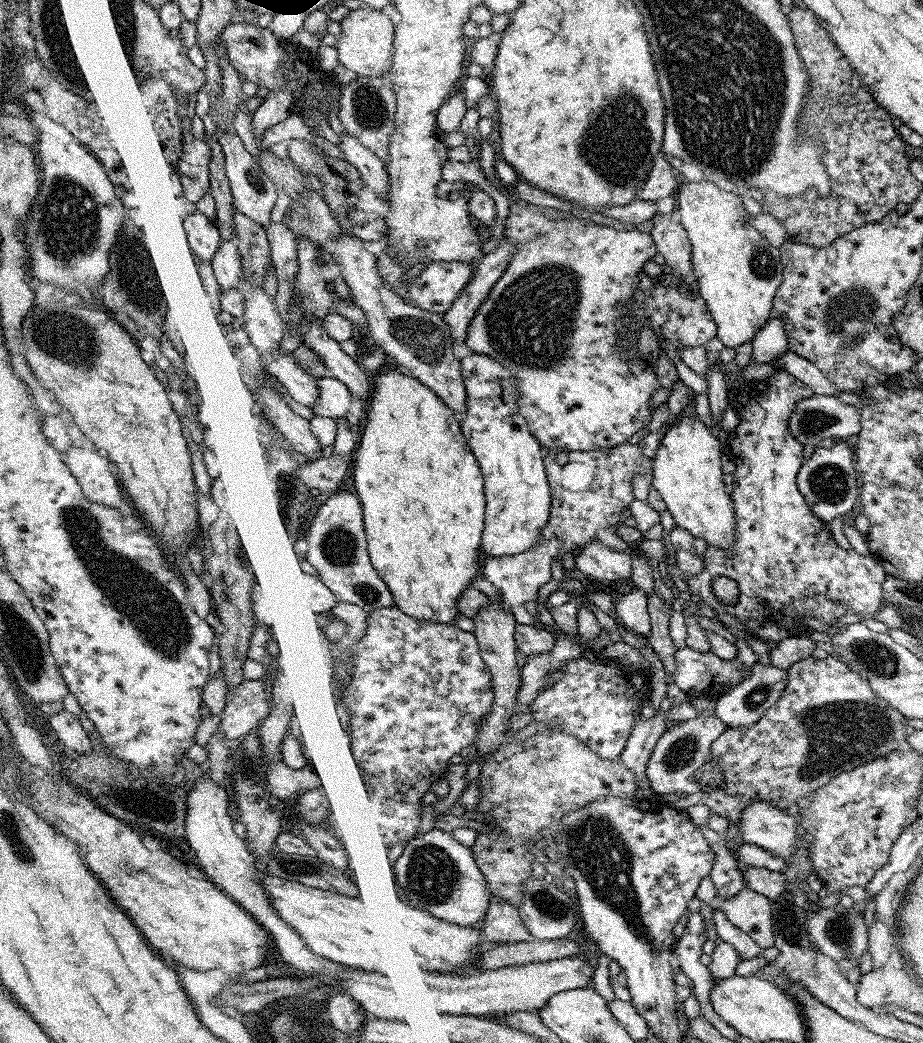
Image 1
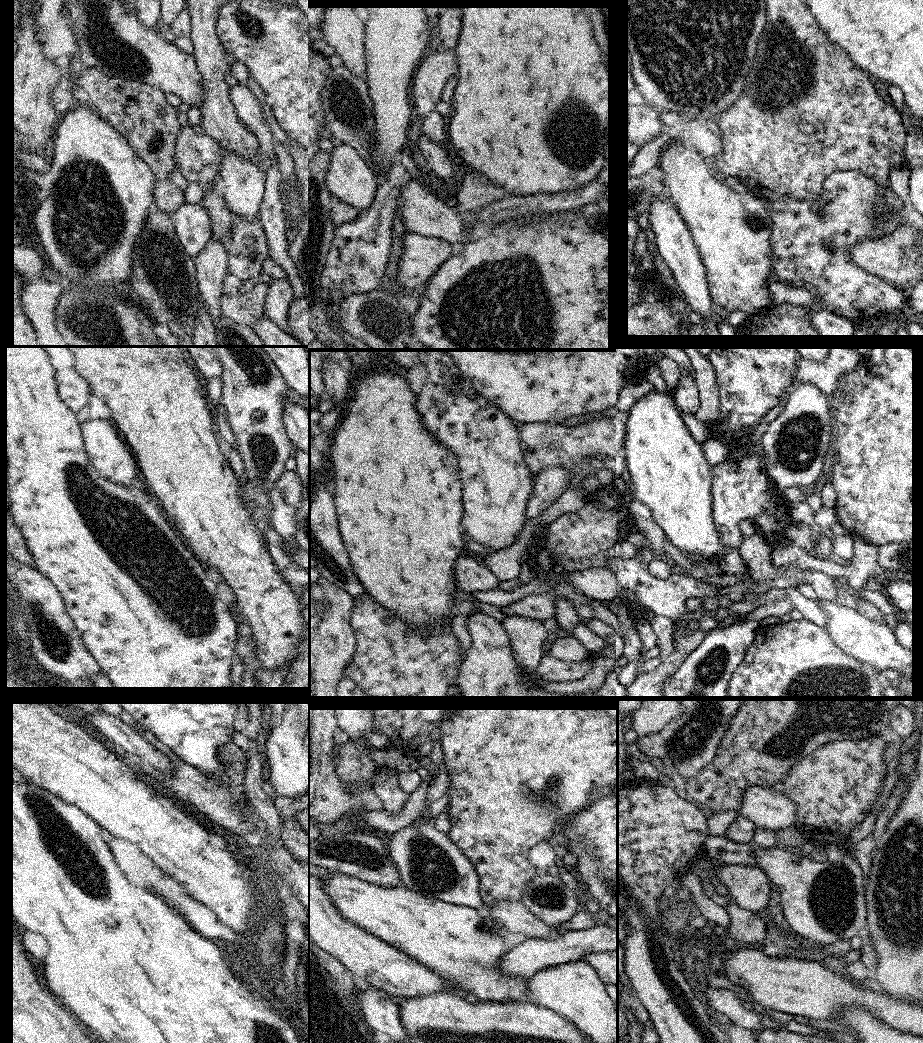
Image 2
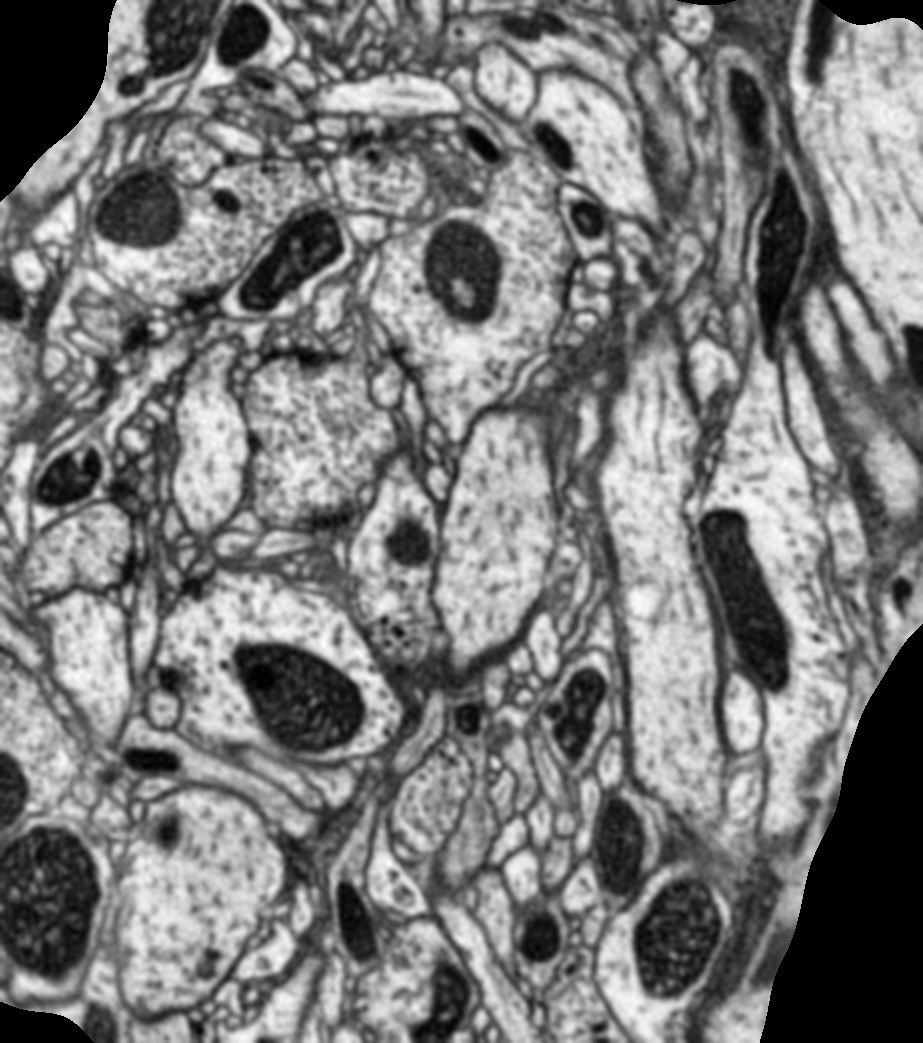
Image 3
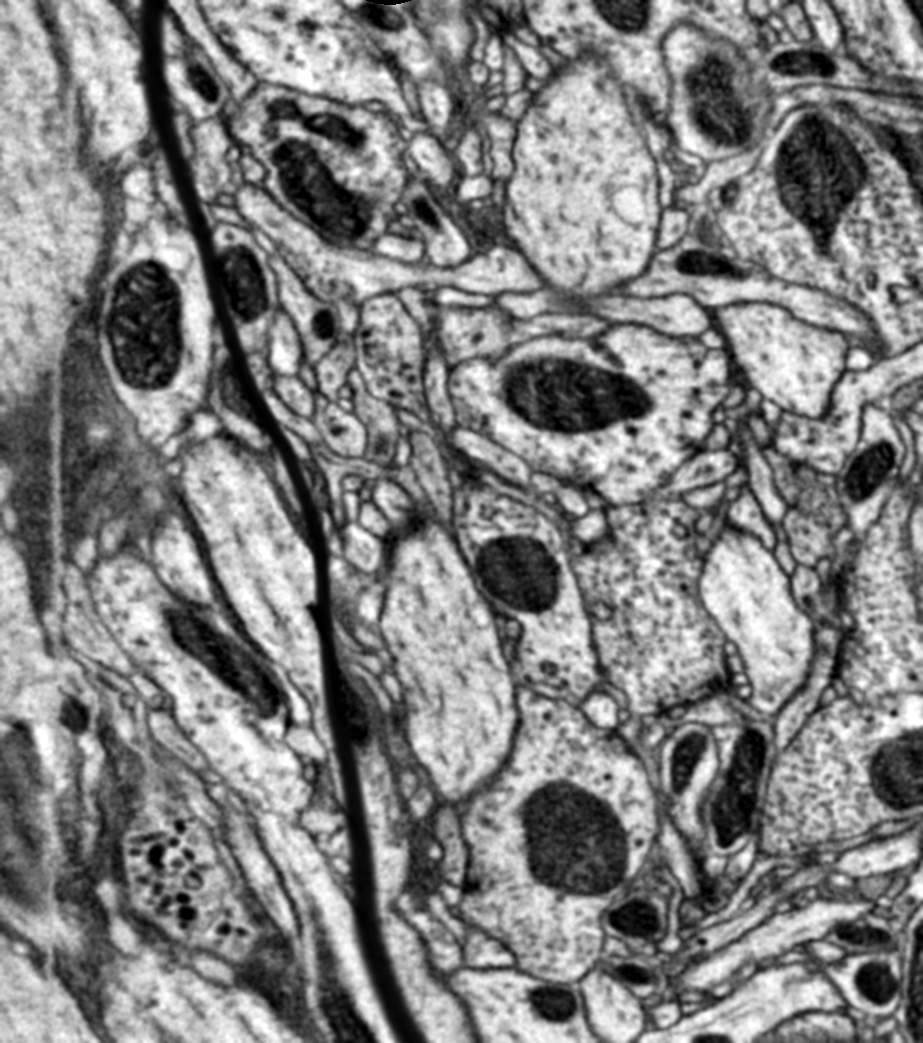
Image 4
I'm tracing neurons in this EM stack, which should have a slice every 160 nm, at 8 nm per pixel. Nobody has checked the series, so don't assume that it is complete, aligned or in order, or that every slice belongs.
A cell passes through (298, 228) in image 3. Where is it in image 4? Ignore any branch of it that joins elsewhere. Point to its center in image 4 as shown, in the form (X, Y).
(733, 811)

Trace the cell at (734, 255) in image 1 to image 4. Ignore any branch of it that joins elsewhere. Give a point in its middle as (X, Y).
(795, 365)

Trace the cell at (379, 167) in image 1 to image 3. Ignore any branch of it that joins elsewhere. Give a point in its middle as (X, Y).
(390, 886)

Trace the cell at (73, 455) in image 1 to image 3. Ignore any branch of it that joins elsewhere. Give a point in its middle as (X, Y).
(740, 713)

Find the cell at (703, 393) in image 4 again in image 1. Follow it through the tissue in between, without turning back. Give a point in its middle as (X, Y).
(553, 304)

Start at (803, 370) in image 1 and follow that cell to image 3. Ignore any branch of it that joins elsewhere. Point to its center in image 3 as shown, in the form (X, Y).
(11, 493)

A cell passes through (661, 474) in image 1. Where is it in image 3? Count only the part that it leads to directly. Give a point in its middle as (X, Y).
(208, 483)

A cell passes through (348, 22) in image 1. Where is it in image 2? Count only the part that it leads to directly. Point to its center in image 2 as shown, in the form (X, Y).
(340, 28)

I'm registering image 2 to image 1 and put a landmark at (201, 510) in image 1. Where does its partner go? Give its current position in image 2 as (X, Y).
(216, 466)

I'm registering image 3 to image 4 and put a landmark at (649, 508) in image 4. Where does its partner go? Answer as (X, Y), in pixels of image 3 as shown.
(264, 546)

